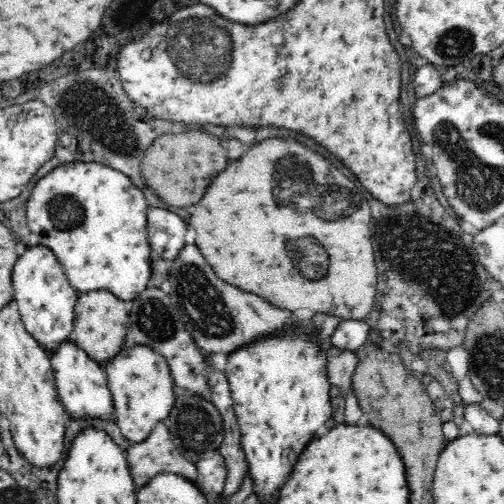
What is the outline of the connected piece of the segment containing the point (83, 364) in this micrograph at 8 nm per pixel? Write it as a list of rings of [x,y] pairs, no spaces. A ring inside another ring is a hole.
[[[74,340],[62,344],[56,352],[51,353],[51,367],[53,381],[57,390],[57,397],[64,405],[66,412],[74,420],[115,420],[114,399],[107,385],[107,376],[103,366],[90,358]]]

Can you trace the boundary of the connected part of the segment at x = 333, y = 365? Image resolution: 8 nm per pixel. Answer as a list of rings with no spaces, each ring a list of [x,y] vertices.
[[[332,346],[325,352],[327,381],[331,386],[335,386],[339,390],[339,394],[342,397],[350,393],[351,378],[354,367],[358,362],[358,353],[359,350],[342,352]]]

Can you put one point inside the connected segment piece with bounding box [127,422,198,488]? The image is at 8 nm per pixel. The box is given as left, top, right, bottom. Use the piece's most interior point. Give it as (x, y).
(157, 454)

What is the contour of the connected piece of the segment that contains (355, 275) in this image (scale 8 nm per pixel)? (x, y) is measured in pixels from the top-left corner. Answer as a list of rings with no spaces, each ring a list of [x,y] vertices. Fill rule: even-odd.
[[[266,140],[258,146],[254,146],[240,162],[232,162],[228,164],[228,168],[216,178],[216,182],[210,184],[210,188],[206,190],[204,198],[190,206],[190,224],[194,226],[196,230],[196,246],[200,250],[200,254],[204,256],[204,260],[212,266],[214,274],[230,284],[230,286],[236,286],[248,294],[256,294],[260,292],[268,304],[280,308],[280,310],[290,310],[290,312],[296,312],[296,310],[310,310],[314,314],[326,314],[333,316],[338,321],[348,320],[363,320],[366,315],[371,315],[373,302],[375,299],[377,289],[377,272],[376,264],[374,262],[374,250],[372,250],[371,241],[371,211],[366,199],[365,187],[359,182],[349,180],[344,174],[340,173],[338,169],[334,168],[332,164],[329,164],[318,154],[314,154],[312,150],[306,150],[302,144],[294,144],[292,140]]]

